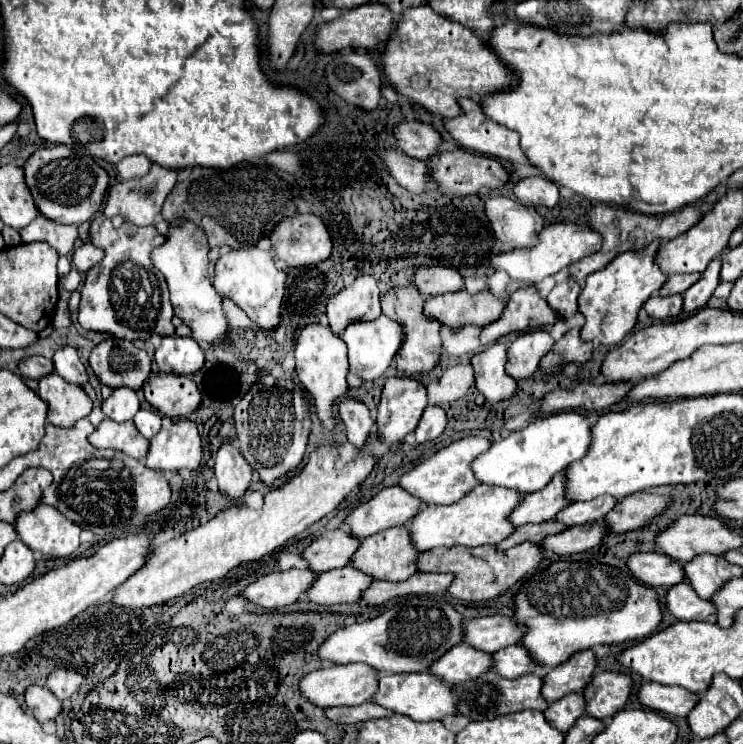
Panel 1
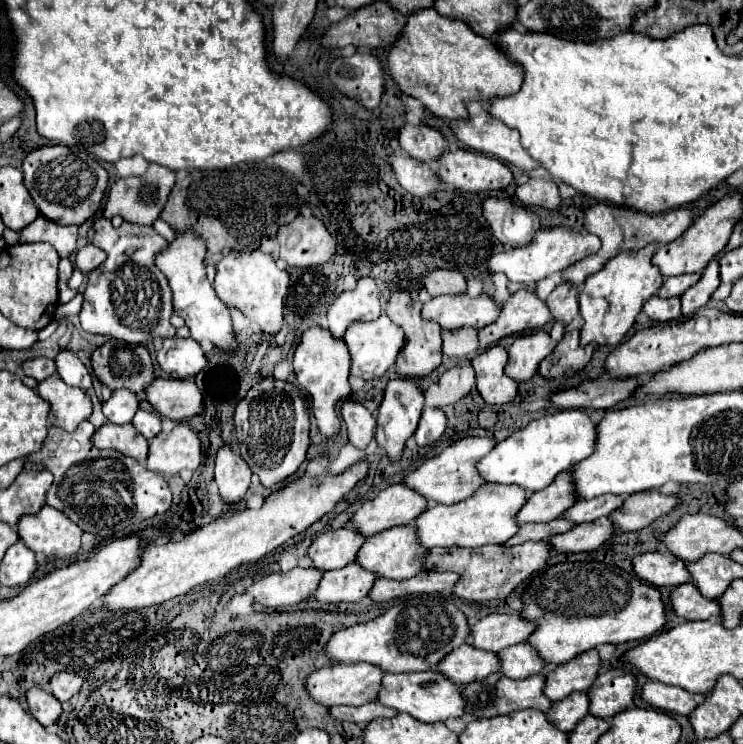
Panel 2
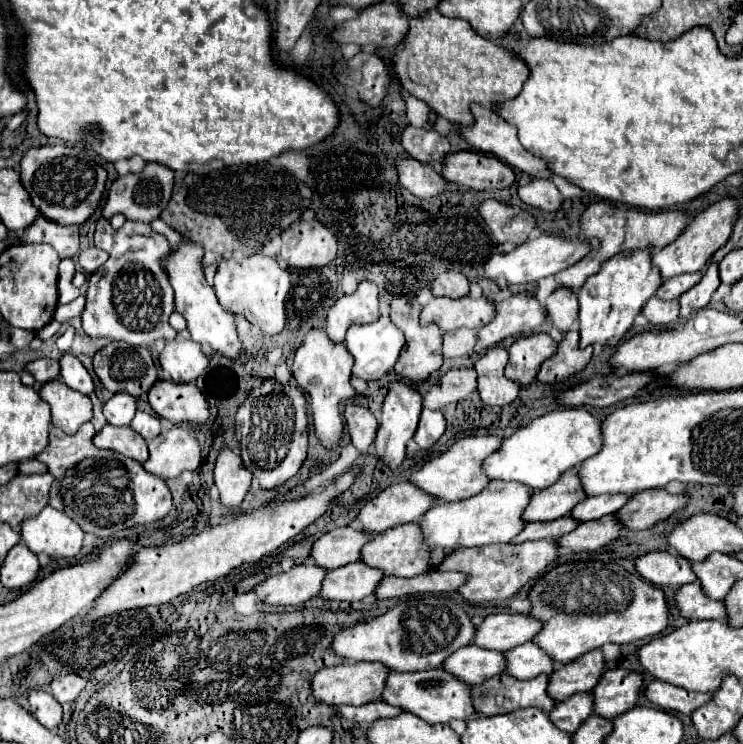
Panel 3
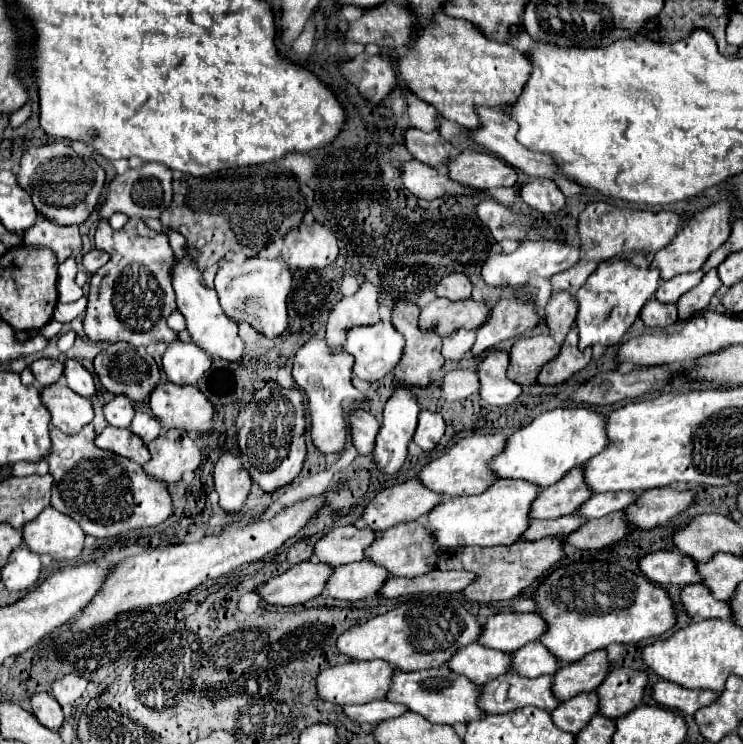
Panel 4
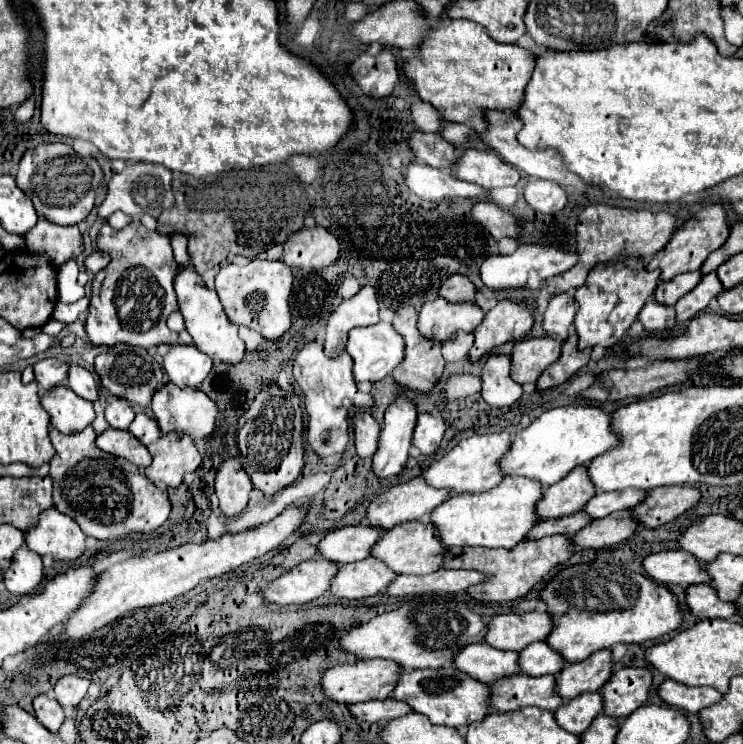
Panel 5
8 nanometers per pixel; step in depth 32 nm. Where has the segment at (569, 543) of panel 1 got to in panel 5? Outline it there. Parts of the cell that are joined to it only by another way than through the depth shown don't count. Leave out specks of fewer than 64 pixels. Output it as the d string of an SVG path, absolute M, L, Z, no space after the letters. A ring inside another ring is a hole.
M628 510L614 512L610 516L592 520L580 532L572 536L572 544L578 548L606 548L630 538L638 530L638 524L632 520Z

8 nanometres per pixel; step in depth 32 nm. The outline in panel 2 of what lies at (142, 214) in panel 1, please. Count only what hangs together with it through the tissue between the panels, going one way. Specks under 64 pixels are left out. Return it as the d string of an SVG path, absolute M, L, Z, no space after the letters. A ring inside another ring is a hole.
M150 164L148 172L144 176L132 176L126 180L118 180L112 186L102 214L104 214L104 218L122 216L126 222L142 224L142 226L154 224L154 220L160 216L160 212L164 208L164 200L168 198L174 182L176 182L176 172L172 172L170 168L164 168L160 164Z

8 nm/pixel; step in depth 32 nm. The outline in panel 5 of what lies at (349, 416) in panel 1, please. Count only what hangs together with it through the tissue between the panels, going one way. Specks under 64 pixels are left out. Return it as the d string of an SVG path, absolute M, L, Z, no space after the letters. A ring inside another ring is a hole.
M356 412L352 416L352 424L354 424L354 446L358 456L362 458L372 456L376 452L380 424L372 418L370 412Z

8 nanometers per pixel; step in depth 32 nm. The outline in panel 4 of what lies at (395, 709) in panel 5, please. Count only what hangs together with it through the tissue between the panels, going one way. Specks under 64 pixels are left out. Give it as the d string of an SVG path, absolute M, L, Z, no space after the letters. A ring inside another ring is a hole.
M374 700L374 702L368 702L368 704L358 704L358 706L342 706L344 714L358 722L358 724L376 724L380 720L388 720L388 718L396 718L400 714L406 712L406 708L402 704L392 704L388 700Z

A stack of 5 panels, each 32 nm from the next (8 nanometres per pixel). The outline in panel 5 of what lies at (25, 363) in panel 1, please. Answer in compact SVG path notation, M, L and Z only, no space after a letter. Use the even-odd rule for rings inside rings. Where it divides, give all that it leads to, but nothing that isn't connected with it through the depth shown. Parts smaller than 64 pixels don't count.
M46 358L46 360L40 360L34 364L36 382L46 390L50 390L52 386L58 386L62 380L66 380L66 374L68 374L68 364L58 358Z

